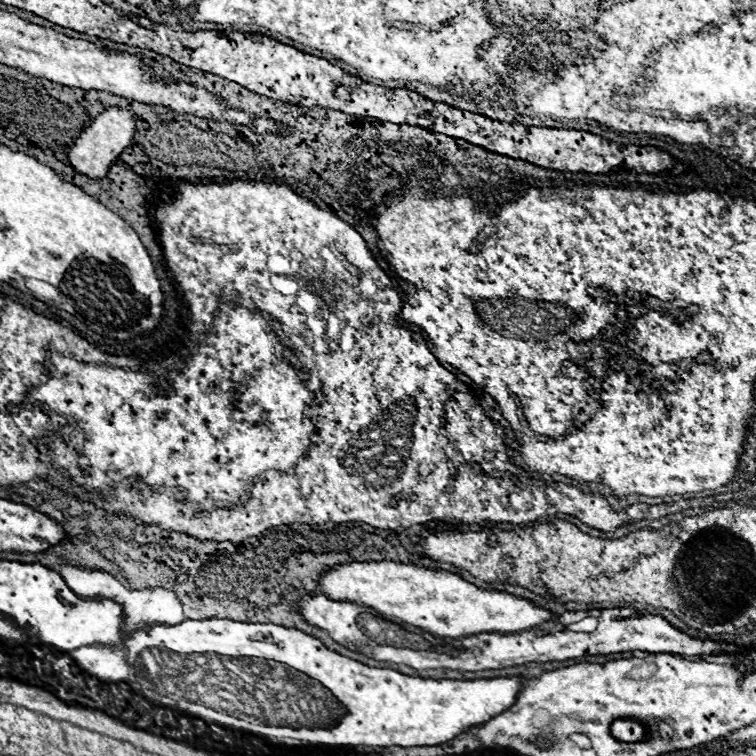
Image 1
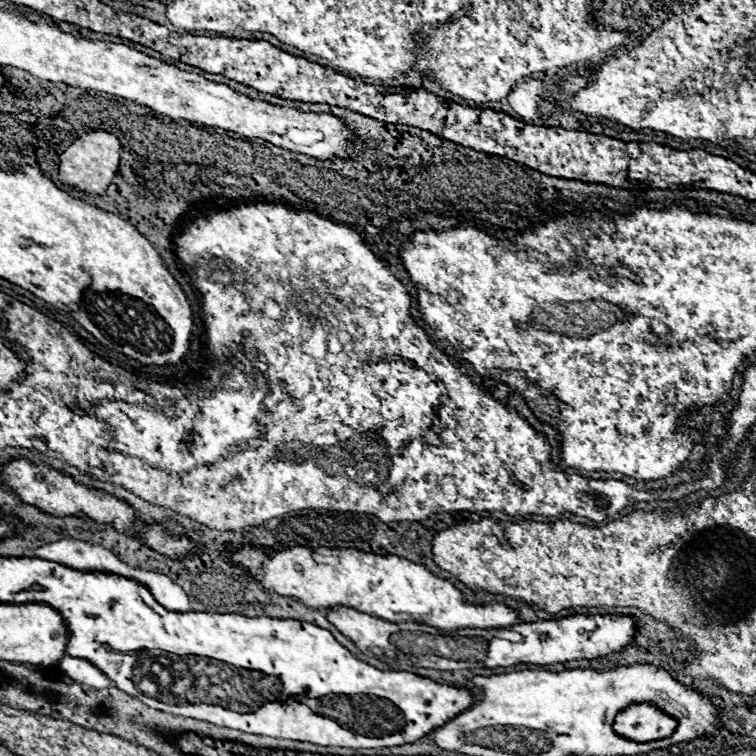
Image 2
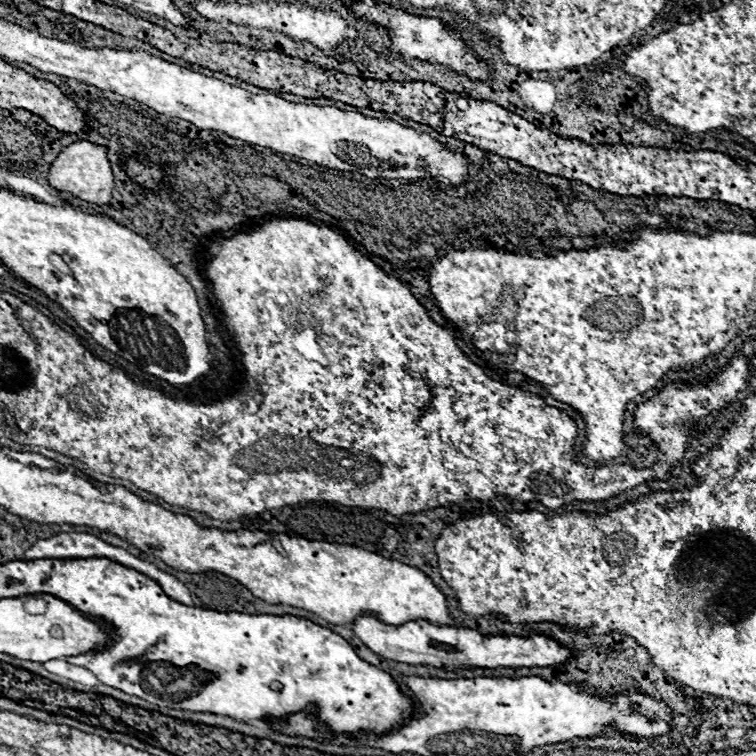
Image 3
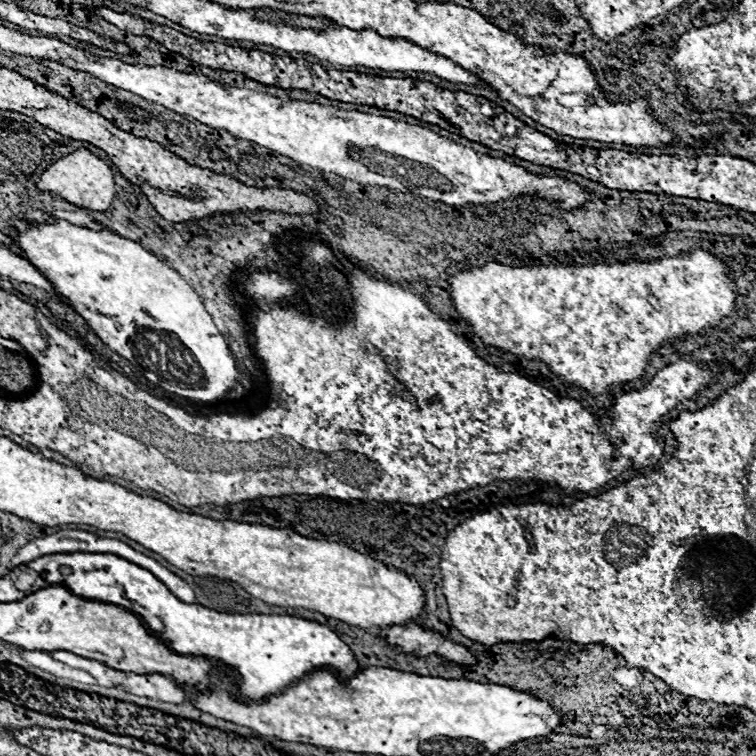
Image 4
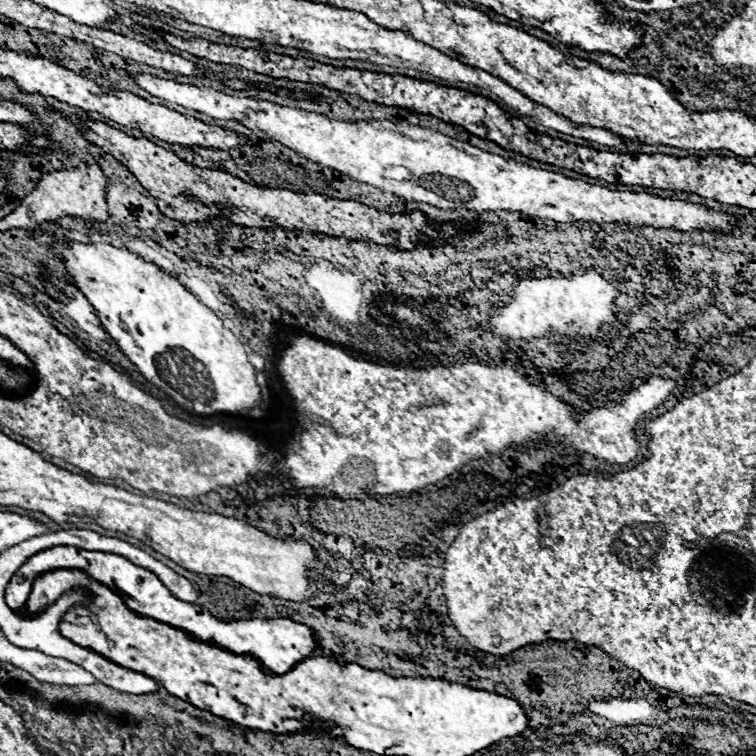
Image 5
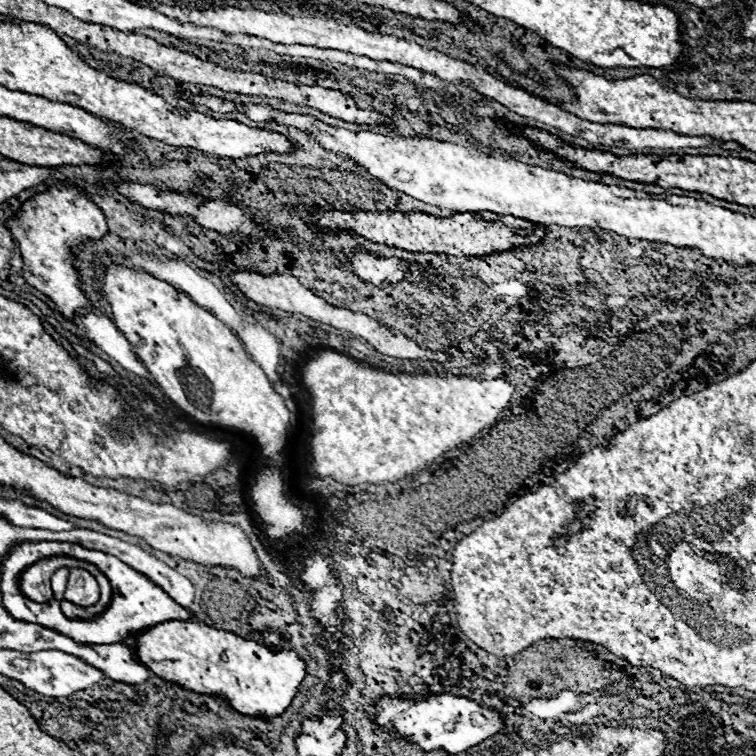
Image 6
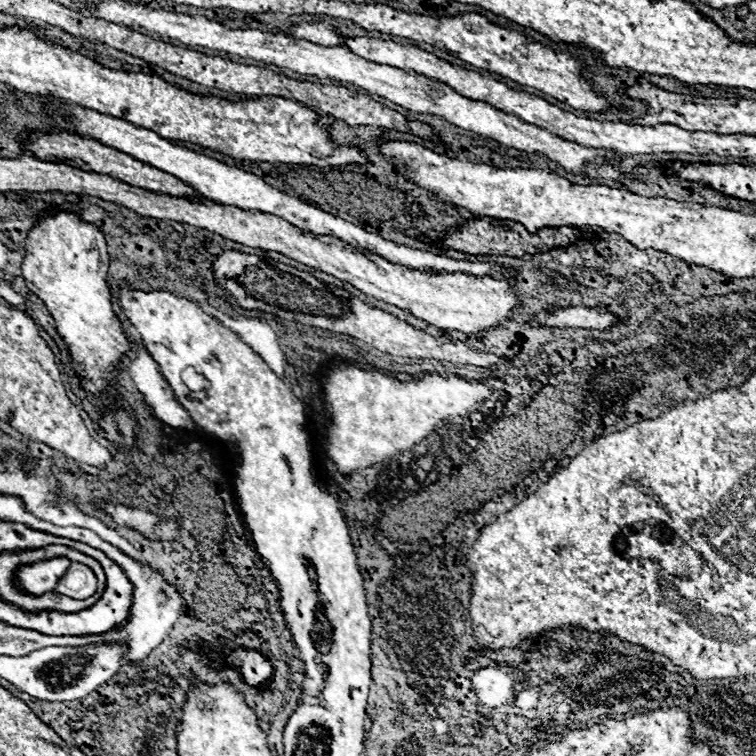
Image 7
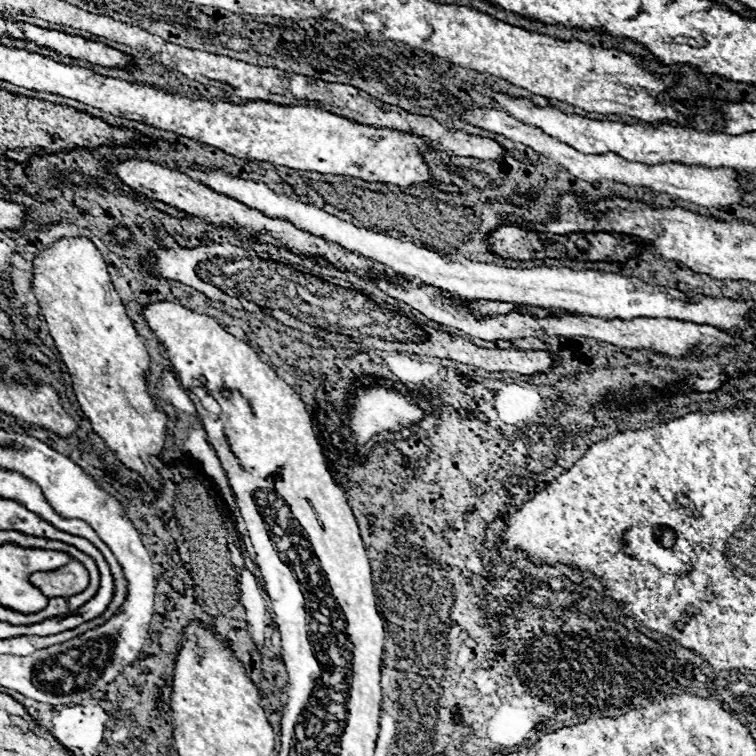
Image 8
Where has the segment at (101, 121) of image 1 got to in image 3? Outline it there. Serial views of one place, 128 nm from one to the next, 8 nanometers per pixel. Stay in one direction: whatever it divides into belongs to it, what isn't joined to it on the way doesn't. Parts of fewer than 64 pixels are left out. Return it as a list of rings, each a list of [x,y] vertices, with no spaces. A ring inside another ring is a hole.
[[[78,140],[74,144],[70,144],[52,162],[50,172],[48,172],[48,182],[56,190],[70,192],[80,200],[86,200],[86,202],[92,202],[98,206],[108,204],[110,192],[114,188],[114,174],[112,174],[112,164],[106,156],[106,152],[108,152],[106,146],[98,146],[98,144],[92,144],[88,140]]]

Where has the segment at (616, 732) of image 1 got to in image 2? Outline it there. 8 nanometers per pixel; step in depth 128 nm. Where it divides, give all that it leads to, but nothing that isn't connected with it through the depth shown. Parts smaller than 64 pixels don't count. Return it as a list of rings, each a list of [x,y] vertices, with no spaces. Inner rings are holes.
[[[632,704],[624,708],[616,720],[614,730],[634,742],[650,742],[668,738],[674,732],[676,720],[664,716],[660,710],[652,708],[650,704]]]

